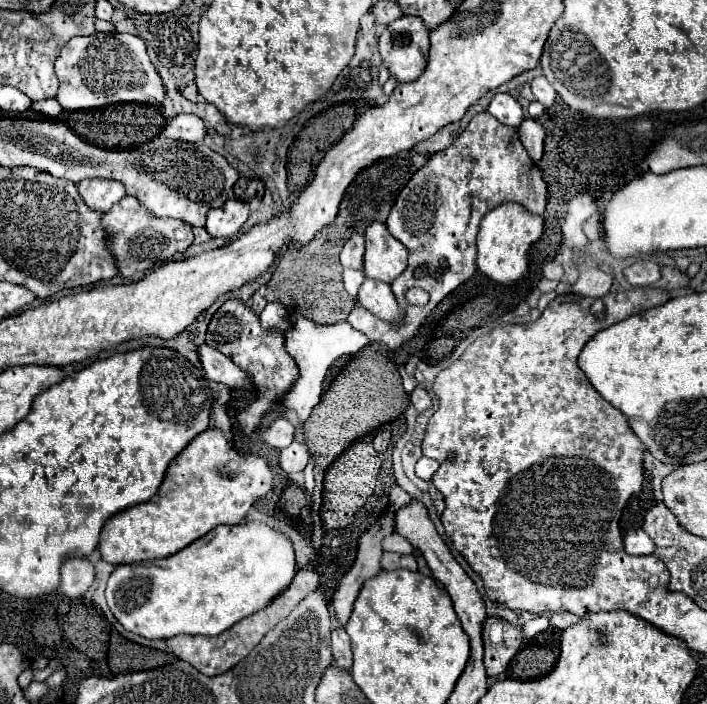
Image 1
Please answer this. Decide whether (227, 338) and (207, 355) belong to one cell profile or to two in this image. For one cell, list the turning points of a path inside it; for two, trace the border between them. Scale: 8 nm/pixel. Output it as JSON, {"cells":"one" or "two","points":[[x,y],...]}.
{"cells":"two","points":[[206,344],[213,349],[218,349],[223,355],[230,357],[235,365],[246,371],[250,378],[252,378],[255,389]]}

